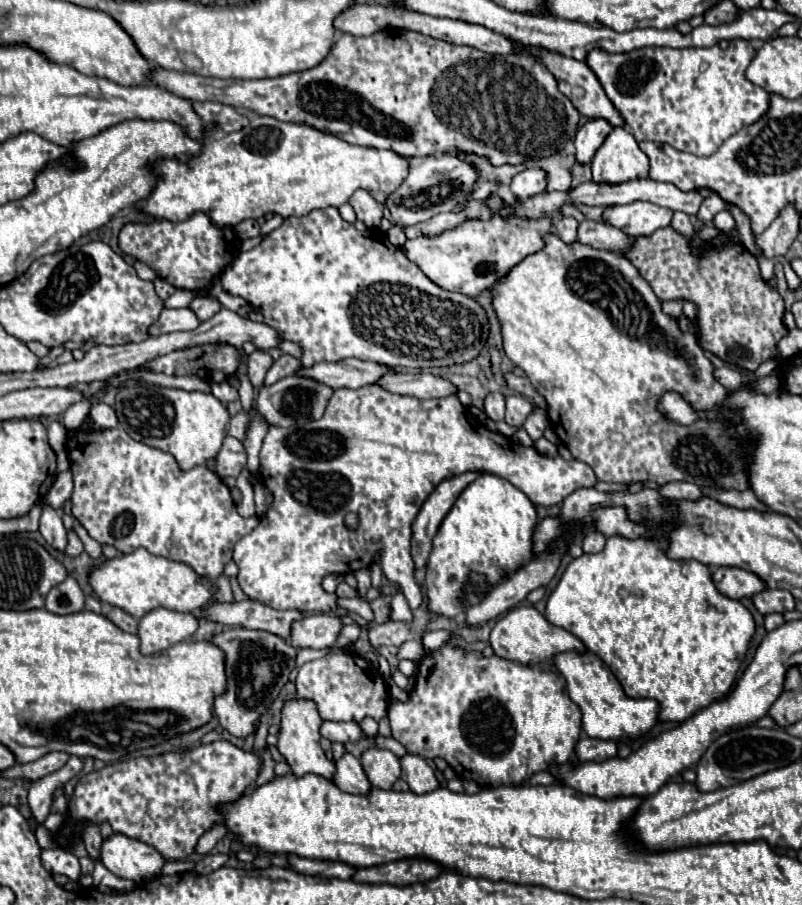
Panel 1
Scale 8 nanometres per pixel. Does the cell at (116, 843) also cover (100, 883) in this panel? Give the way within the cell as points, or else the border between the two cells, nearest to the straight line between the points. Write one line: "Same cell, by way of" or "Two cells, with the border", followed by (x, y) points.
Two cells, with the border (99, 860), (116, 877), (132, 880), (136, 886)

